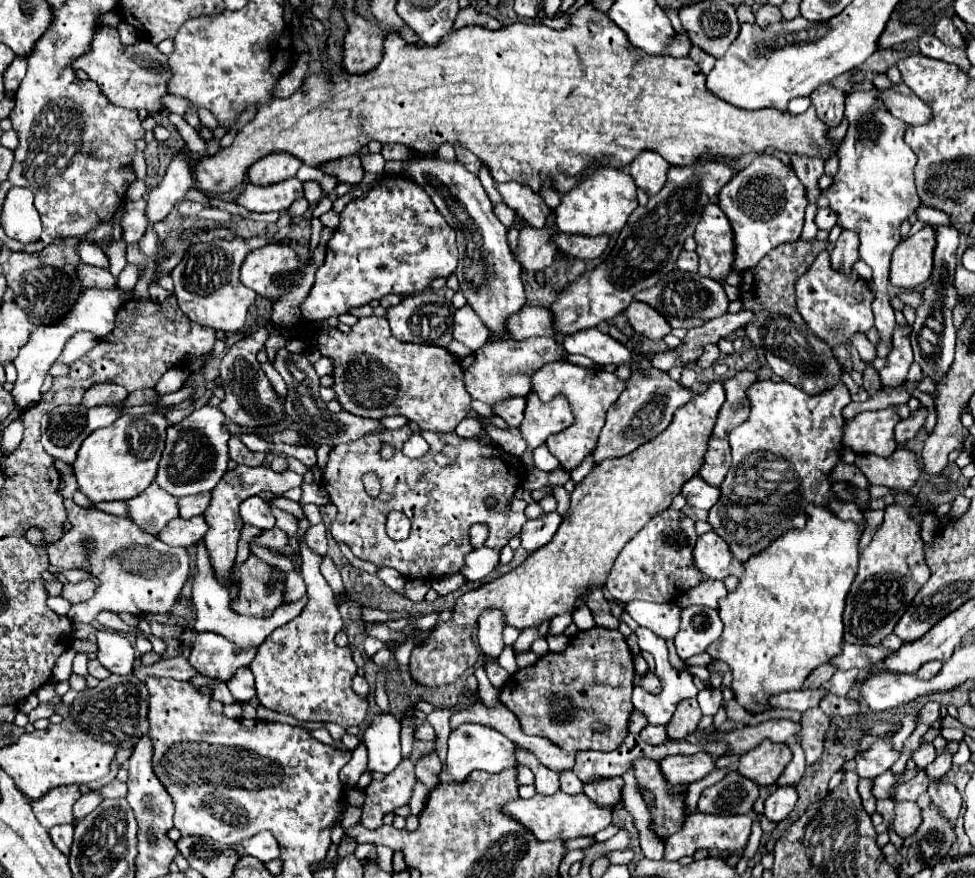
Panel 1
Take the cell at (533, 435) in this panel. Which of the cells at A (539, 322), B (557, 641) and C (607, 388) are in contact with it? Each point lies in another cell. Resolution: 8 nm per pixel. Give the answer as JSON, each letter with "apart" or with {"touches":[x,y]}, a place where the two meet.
{"A":"apart","B":"apart","C":{"touches":[551,400]}}

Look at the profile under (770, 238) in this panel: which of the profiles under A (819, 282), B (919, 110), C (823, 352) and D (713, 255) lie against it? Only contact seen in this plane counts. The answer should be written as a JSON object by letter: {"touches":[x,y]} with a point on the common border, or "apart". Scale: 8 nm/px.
{"A":"apart","B":"apart","C":{"touches":[768,252]},"D":{"touches":[730,231]}}

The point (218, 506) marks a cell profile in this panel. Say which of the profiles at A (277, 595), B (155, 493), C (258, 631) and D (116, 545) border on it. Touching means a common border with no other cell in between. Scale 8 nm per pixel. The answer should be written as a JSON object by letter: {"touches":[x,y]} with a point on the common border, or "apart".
{"A":{"touches":[228,574]},"B":"apart","C":{"touches":[212,565]},"D":"apart"}

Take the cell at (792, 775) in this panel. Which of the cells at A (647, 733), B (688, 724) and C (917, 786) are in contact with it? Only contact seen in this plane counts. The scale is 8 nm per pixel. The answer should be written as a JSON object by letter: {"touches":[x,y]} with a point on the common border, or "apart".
{"A":"apart","B":"apart","C":"apart"}

